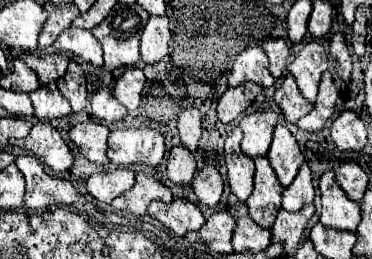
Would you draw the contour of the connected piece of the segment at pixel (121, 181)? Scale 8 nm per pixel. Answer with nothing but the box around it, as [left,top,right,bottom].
[86,169,134,203]

